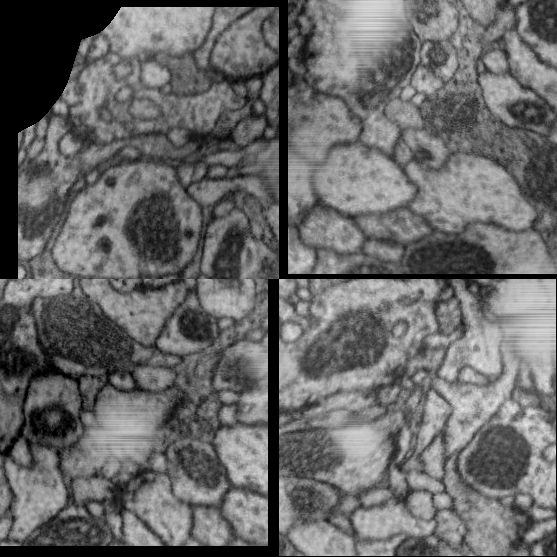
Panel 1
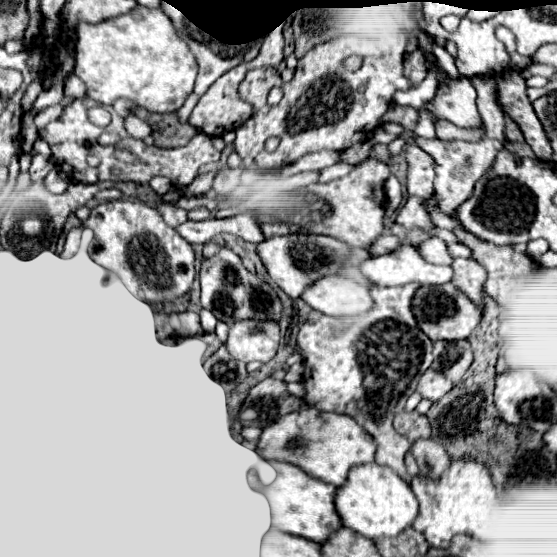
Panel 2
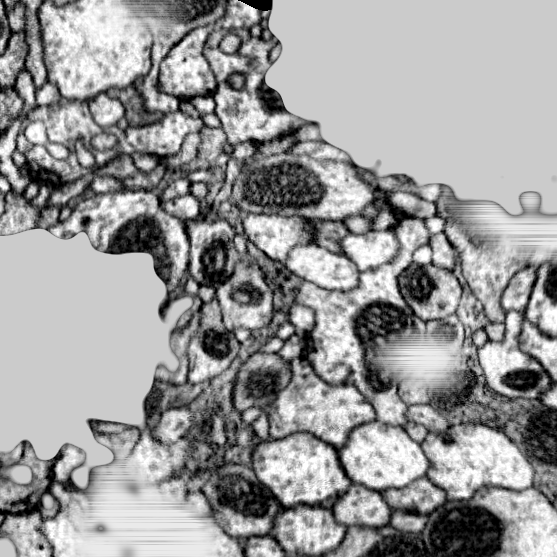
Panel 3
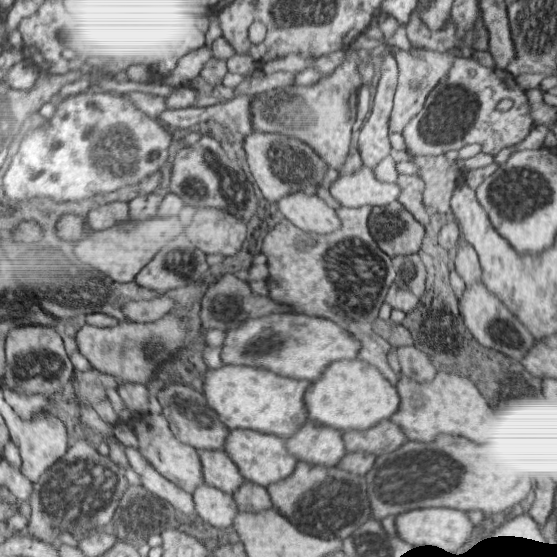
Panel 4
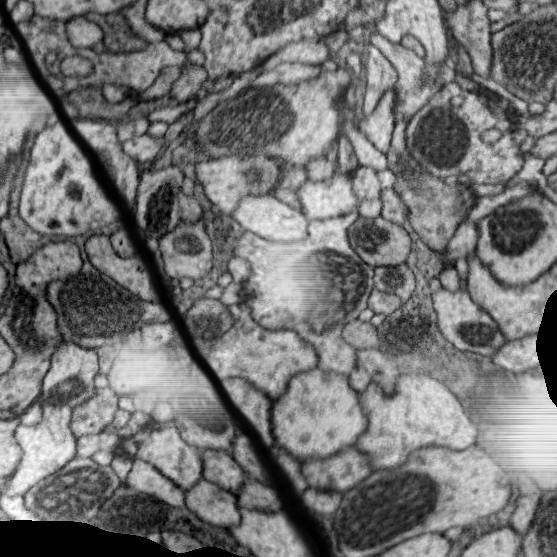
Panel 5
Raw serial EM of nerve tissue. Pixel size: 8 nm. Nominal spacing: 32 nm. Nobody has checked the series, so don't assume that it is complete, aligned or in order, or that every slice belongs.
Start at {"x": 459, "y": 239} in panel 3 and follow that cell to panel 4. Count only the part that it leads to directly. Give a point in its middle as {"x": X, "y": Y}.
{"x": 442, "y": 179}

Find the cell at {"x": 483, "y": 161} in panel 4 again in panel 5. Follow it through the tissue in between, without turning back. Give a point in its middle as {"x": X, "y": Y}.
{"x": 480, "y": 191}

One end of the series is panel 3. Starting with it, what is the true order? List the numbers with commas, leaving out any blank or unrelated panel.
3, 5, 1, 2, 4

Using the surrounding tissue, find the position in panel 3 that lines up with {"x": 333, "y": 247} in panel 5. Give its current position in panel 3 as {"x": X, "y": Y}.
{"x": 387, "y": 297}

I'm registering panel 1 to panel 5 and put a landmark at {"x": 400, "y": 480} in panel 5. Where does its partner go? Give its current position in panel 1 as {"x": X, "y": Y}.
{"x": 457, "y": 245}

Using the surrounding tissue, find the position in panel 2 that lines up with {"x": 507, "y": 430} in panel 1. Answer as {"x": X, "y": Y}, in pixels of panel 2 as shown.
{"x": 509, "y": 181}

